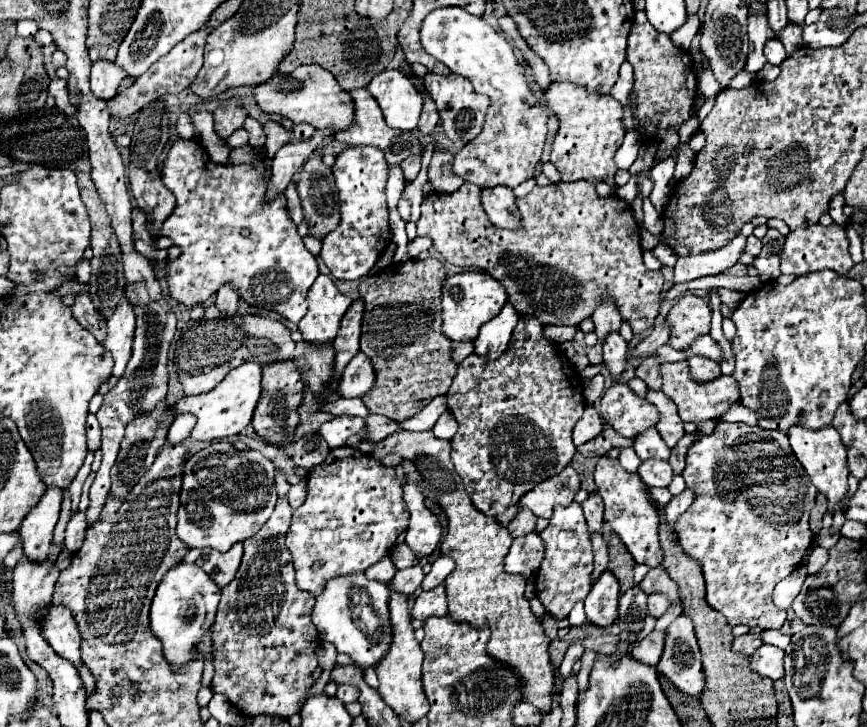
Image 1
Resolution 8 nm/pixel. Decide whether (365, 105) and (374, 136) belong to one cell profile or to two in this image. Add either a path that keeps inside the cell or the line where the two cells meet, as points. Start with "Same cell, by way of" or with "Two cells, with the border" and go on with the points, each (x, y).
Same cell, by way of (371, 121)

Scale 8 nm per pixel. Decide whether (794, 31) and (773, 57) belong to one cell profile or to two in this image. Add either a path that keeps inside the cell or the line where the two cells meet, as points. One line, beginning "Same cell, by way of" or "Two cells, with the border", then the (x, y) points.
Two cells, with the border (778, 37), (778, 40), (780, 40), (780, 42), (784, 45), (787, 57)

